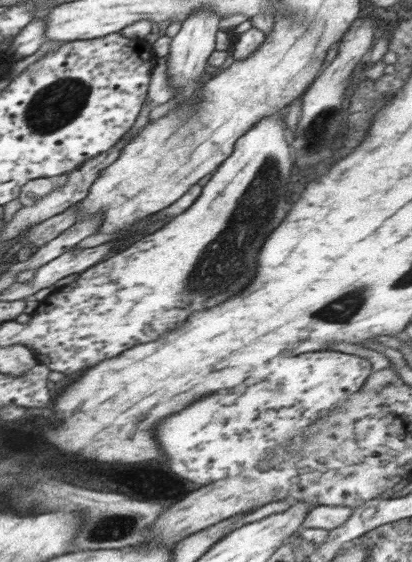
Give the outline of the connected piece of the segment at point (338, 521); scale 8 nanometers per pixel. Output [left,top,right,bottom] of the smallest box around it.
[301,504,353,531]

